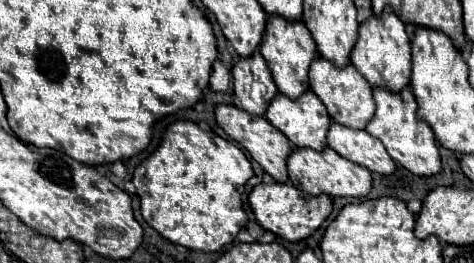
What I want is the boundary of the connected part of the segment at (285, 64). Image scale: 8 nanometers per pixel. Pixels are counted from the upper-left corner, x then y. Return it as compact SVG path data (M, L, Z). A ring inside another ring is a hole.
M269 16L267 24L265 24L265 32L263 32L263 40L259 46L259 52L263 54L273 80L277 84L277 88L287 94L289 98L299 98L307 86L309 86L309 78L307 78L307 70L311 60L317 56L317 46L315 40L311 38L311 32L307 30L307 26L301 20L287 20L283 16Z

